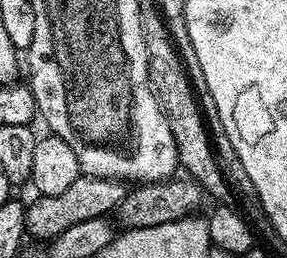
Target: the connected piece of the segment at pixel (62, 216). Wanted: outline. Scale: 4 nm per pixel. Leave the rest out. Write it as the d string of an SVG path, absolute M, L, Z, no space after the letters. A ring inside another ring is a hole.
M81 174L77 182L73 186L69 186L69 190L65 190L65 194L57 194L56 196L36 195L35 201L31 205L29 203L26 205L23 214L23 227L26 235L28 237L36 236L43 242L50 242L67 227L73 226L74 223L85 222L87 219L110 217L111 211L119 203L122 205L128 199L129 191L127 192L126 187L128 188L128 185L122 179Z

